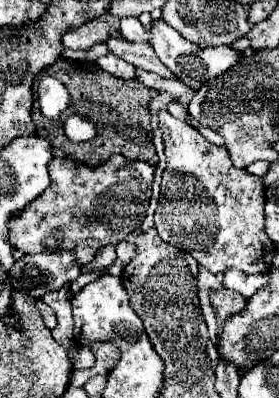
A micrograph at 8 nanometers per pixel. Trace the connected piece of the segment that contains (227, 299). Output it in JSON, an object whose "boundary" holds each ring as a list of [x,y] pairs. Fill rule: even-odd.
{"boundary":[[[220,288],[220,290],[214,290],[210,294],[210,304],[212,308],[216,310],[216,318],[218,318],[218,338],[222,334],[222,328],[224,328],[224,322],[232,316],[232,314],[238,314],[246,308],[246,298],[240,296],[238,292],[234,290],[228,290],[228,288]]]}

